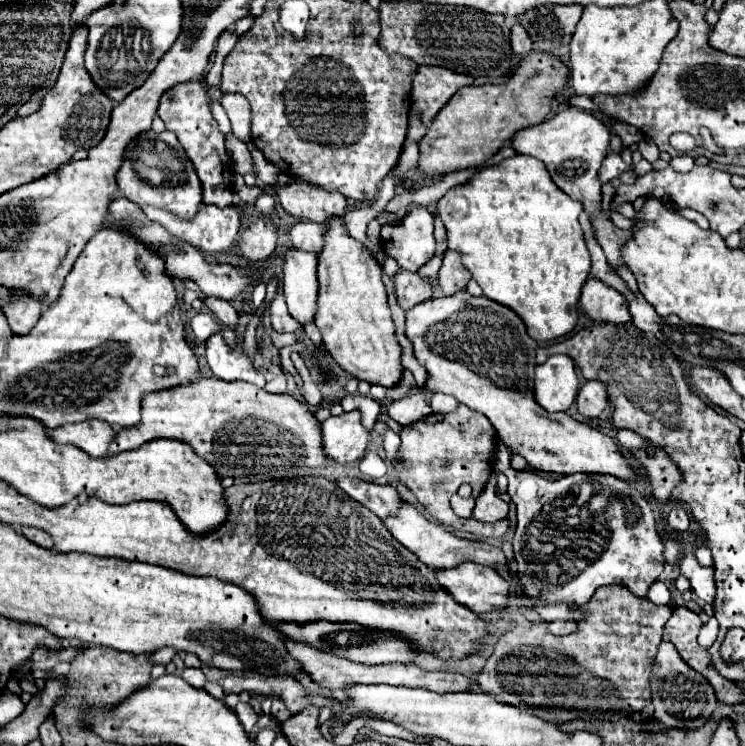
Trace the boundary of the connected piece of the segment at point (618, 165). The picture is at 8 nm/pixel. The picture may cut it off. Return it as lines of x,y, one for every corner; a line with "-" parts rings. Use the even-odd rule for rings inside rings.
609,152
609,154
607,154
607,158
605,158
605,160
603,160
603,164
601,164
599,178
601,178
601,182
603,182
603,184
607,184
607,182
611,182
611,180
619,178
619,174
621,174
621,172
625,172
625,170
629,170
629,166
621,160
621,156
619,156
617,152

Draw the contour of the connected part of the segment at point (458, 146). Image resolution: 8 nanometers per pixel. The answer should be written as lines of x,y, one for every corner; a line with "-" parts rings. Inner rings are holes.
543,52
521,60
507,84
483,84
461,88
445,108
433,118
427,134
421,138
417,172
425,176
447,176
451,172
483,166
497,150
529,126
541,124
551,112
551,100
565,90
569,68

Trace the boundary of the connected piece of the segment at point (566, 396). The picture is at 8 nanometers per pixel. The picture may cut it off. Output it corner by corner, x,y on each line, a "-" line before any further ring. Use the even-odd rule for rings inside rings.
551,356
545,364
535,368
535,400
547,412
569,410
577,398
579,378
575,362
569,356

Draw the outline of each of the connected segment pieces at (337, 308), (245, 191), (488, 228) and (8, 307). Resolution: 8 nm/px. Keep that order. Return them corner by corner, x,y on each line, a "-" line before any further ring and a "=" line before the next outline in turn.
331,216
325,224
323,248
317,256
319,298
315,316
323,346
333,360
355,378
393,386
401,378
403,366
401,346
397,344
391,310
387,306
387,292
381,282
381,266
375,256
347,232
343,218
=
235,174
235,178
233,178
233,188
235,188
235,194
239,196
239,200
243,200
243,202
255,202
259,198
259,194
263,192
259,186
253,186
253,188
245,186
245,182
239,174
=
517,154
505,158
501,164
481,168
465,184
449,188
437,202
437,210
447,228
449,248
461,254
461,262
479,282
485,296
513,308
523,318
533,340
549,342
573,330
579,318
577,300
591,268
591,258
579,226
583,208
553,184
541,160
=
13,292
13,294
15,294
15,300
11,304
1,304
9,320
9,326
15,334
31,332
31,328
37,324
41,316
41,304
23,292

